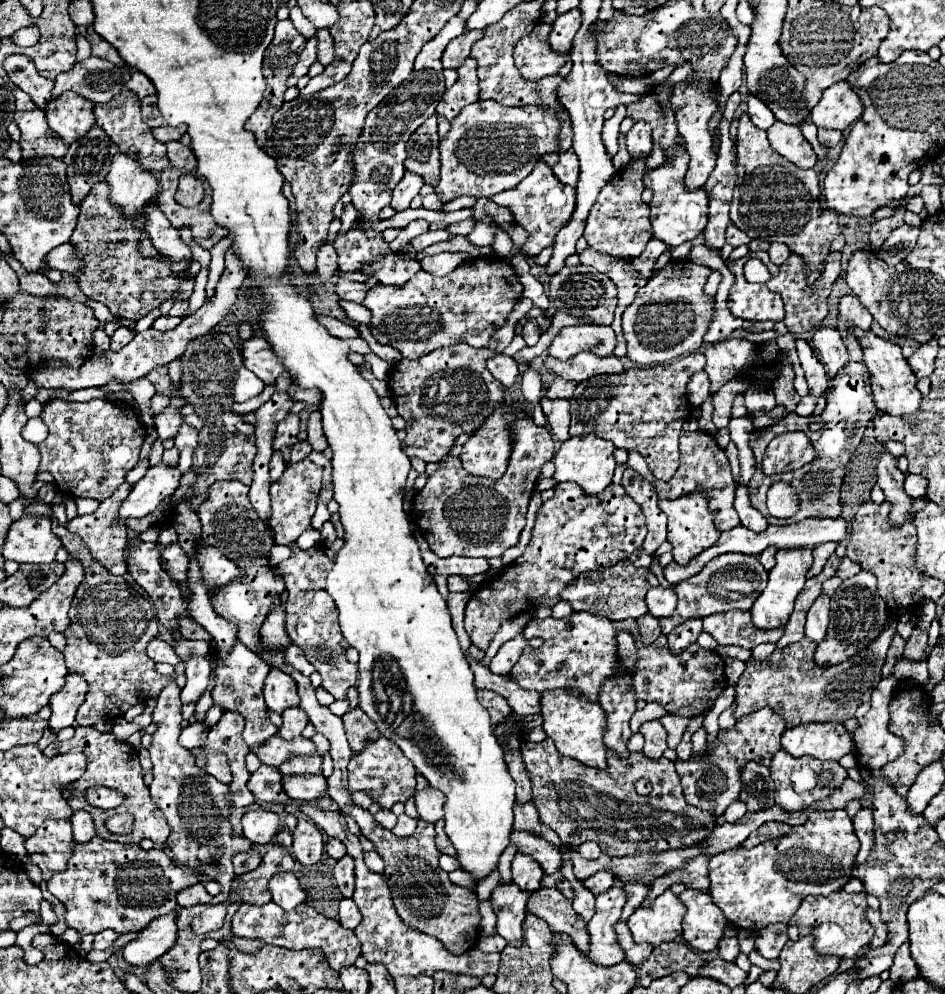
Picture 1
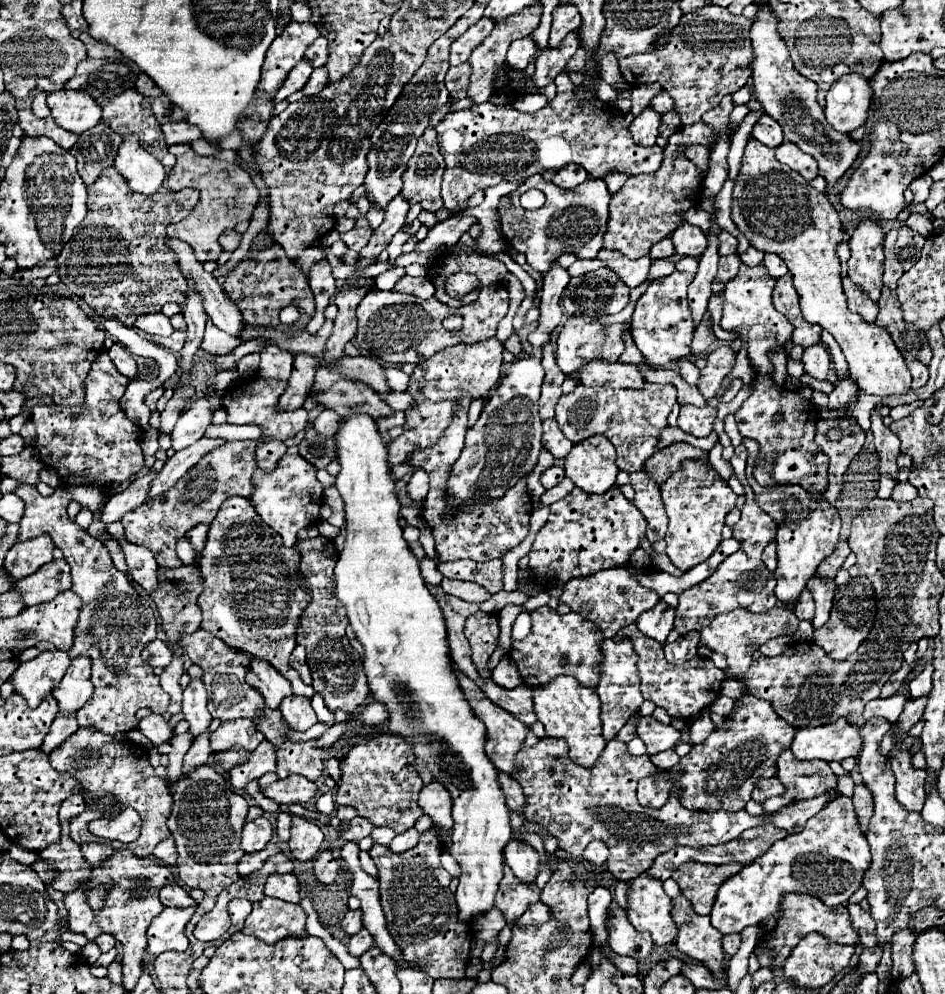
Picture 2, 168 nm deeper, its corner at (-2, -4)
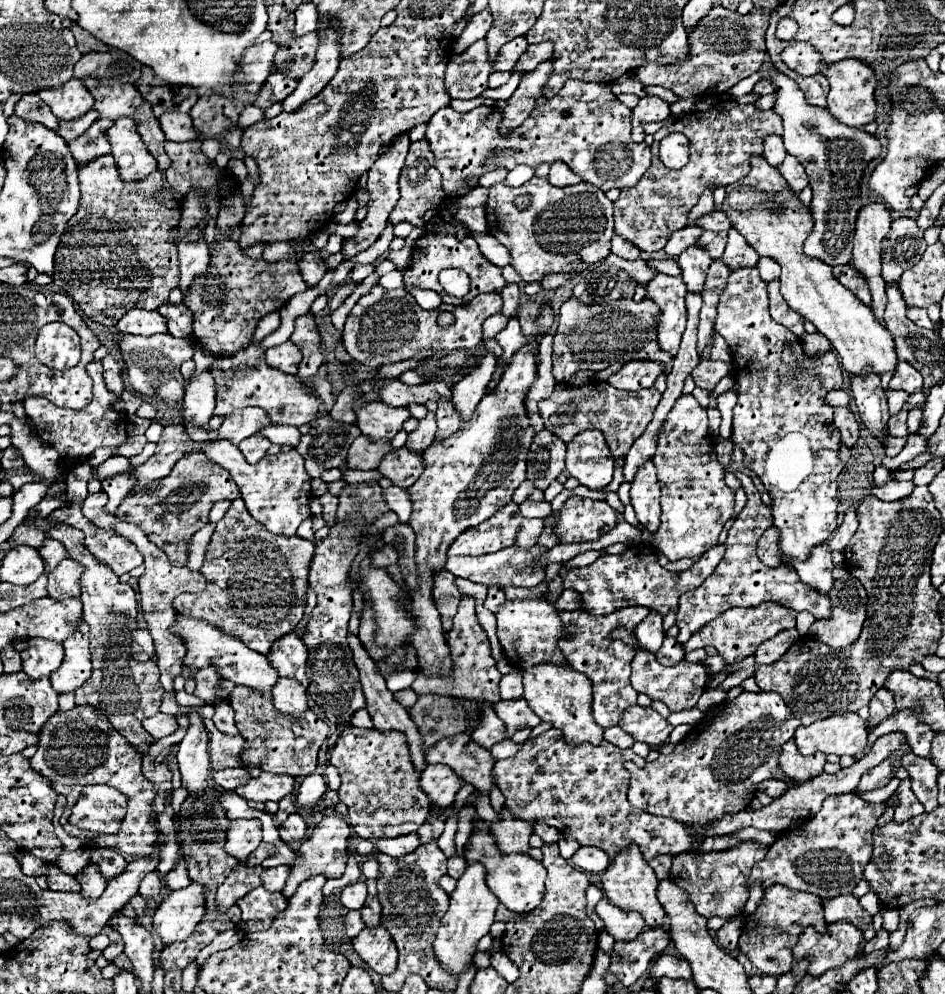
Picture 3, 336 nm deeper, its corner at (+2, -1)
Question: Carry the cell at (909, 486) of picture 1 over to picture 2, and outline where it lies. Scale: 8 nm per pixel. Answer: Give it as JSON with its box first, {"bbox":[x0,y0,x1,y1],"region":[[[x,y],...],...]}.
{"bbox":[892,483,918,501],"region":[[[896,483],[894,491],[892,491],[894,501],[912,501],[916,497],[918,497],[918,491],[910,483]]]}

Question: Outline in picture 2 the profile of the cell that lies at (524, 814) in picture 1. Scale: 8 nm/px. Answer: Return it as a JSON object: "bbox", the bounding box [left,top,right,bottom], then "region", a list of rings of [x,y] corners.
{"bbox":[498,771,524,813],"region":[[[498,771],[498,783],[502,785],[504,797],[506,797],[506,805],[518,813],[522,813],[524,809],[524,793],[522,787],[518,785],[518,781],[514,781],[512,777],[506,777],[506,773]]]}

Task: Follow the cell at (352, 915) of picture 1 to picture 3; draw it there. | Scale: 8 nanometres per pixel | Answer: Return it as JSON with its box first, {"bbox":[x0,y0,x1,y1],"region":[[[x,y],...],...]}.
{"bbox":[344,910,364,938],"region":[[[350,910],[350,912],[346,914],[344,926],[346,926],[346,934],[348,934],[350,938],[354,938],[354,936],[364,928],[364,926],[362,926],[362,918],[360,918],[360,910]]]}

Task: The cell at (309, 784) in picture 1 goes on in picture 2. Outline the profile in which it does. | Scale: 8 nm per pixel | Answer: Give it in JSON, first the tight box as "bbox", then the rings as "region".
{"bbox":[260,775,316,805],"region":[[[290,775],[286,779],[278,779],[260,793],[268,799],[274,799],[278,805],[292,805],[292,803],[306,803],[316,795],[316,785],[302,775]]]}

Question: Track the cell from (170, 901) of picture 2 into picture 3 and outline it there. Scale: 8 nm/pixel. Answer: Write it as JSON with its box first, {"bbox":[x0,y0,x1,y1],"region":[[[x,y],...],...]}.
{"bbox":[140,872,164,898],"region":[[[150,872],[144,876],[142,884],[140,884],[140,894],[146,896],[146,898],[156,898],[160,896],[160,892],[164,890],[164,882],[162,878],[158,876],[158,872]]]}

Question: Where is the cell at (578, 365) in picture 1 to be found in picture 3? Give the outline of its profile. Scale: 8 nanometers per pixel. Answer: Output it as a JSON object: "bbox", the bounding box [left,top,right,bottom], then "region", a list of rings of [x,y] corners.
{"bbox":[606,360,664,392],"region":[[[632,360],[632,362],[626,362],[606,382],[610,382],[614,388],[628,390],[628,392],[630,390],[642,390],[642,388],[650,388],[660,372],[664,372],[664,366],[660,362]]]}

